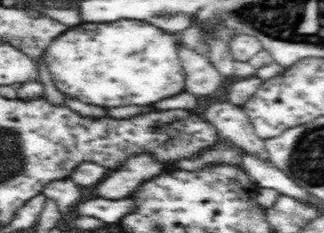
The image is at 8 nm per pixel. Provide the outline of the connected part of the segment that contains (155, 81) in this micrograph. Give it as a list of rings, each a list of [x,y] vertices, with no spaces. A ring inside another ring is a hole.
[[[122,19],[114,23],[84,23],[69,27],[57,36],[43,52],[42,61],[48,67],[56,89],[78,100],[96,106],[130,106],[154,104],[162,98],[176,96],[184,90],[184,70],[178,55],[178,44],[170,33],[160,28]]]

